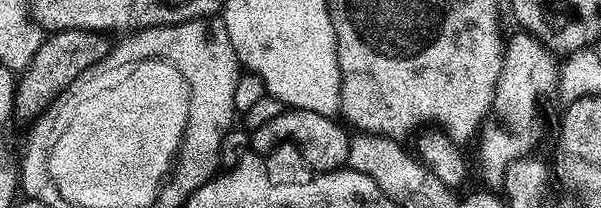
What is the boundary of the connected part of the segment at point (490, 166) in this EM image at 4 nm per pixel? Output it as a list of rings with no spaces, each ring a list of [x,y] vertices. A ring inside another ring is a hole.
[[[517,31],[513,38],[506,40],[503,45],[501,70],[497,86],[493,89],[493,108],[491,116],[482,124],[479,130],[481,141],[481,173],[485,176],[486,186],[501,187],[507,175],[509,165],[520,157],[528,156],[537,141],[537,124],[541,121],[541,93],[558,92],[559,57],[549,49],[538,37],[531,33]]]

